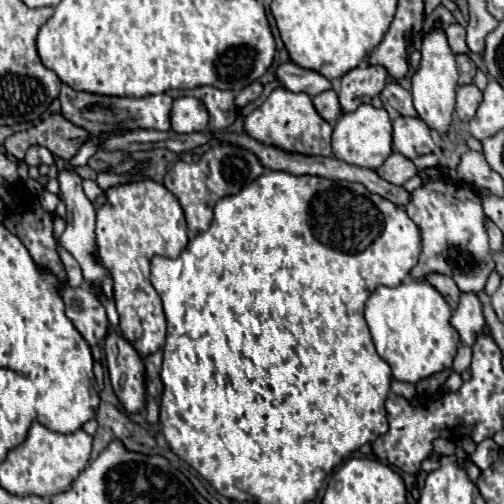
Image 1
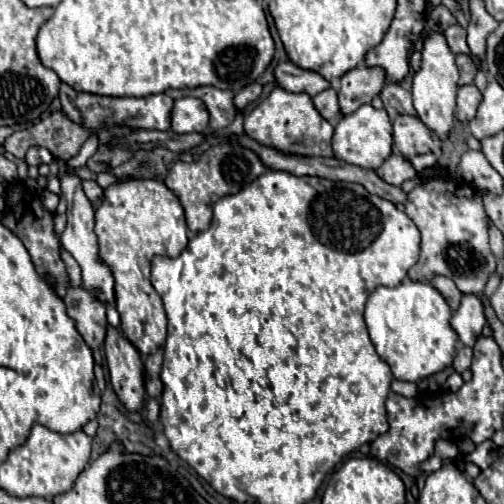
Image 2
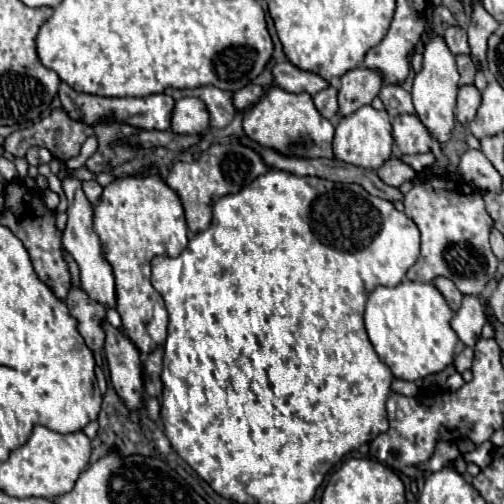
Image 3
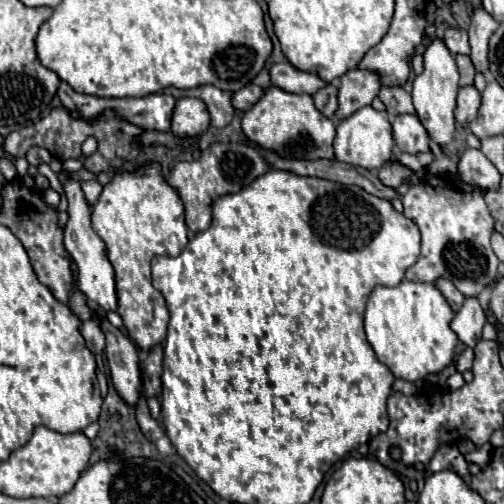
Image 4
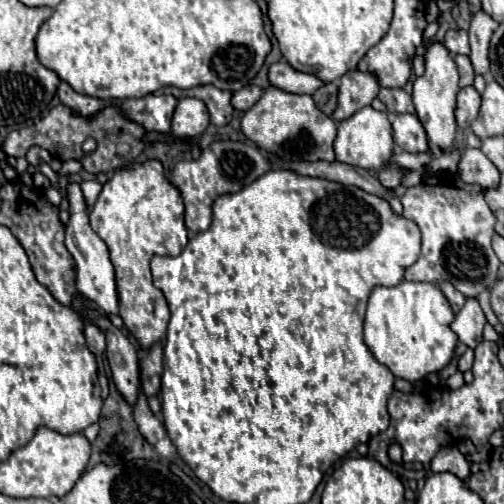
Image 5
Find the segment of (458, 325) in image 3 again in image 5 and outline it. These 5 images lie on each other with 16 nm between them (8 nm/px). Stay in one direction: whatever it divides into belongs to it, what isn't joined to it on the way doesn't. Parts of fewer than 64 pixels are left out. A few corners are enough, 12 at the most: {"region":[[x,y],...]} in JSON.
{"region":[[468,298],[450,328],[476,348],[486,326],[478,300]]}

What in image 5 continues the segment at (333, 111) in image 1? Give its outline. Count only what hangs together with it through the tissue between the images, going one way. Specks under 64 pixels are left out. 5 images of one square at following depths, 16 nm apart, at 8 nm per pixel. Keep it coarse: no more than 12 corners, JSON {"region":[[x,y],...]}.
{"region":[[326,82],[314,92],[314,102],[330,116],[336,108],[338,86]]}

